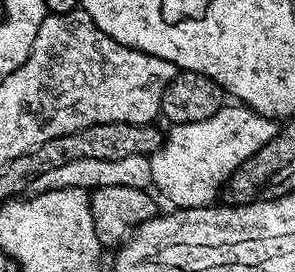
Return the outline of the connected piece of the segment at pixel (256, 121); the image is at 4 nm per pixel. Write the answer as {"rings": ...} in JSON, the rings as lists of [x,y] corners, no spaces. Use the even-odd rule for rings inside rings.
{"rings":[[[237,103],[226,104],[211,118],[199,123],[172,125],[166,130],[162,146],[149,157],[152,186],[158,188],[174,208],[205,208],[218,198],[217,193],[242,163],[269,143],[278,130],[274,118],[261,116]]]}

